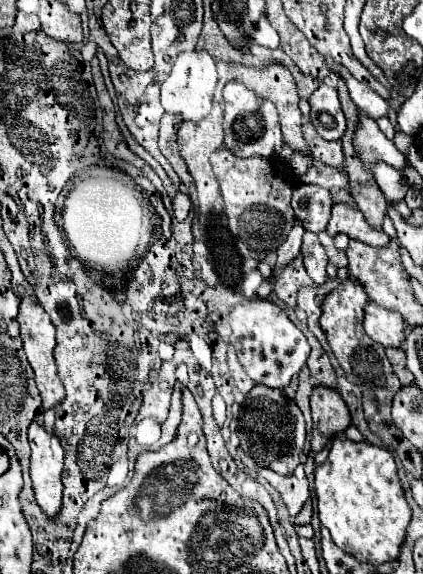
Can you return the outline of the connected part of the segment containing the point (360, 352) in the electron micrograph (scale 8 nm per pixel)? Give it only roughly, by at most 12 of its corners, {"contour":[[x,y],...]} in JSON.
{"contour":[[364,286],[326,294],[320,326],[346,378],[362,390],[392,374],[368,338]]}

